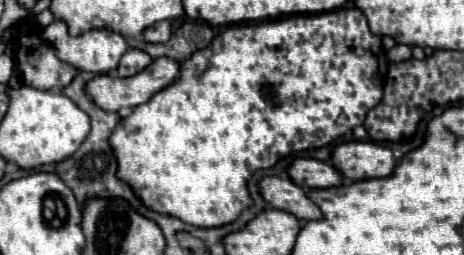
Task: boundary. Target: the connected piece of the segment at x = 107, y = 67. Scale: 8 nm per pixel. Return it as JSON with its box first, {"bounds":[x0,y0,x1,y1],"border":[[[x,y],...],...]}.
{"bounds":[41,21,127,73],"border":[[[53,21],[51,25],[47,25],[43,31],[41,31],[41,37],[53,47],[55,55],[65,61],[65,63],[71,63],[73,67],[81,69],[81,71],[91,71],[91,73],[107,73],[107,71],[113,71],[117,65],[119,65],[119,59],[121,55],[127,51],[127,41],[115,33],[115,31],[109,31],[109,29],[91,29],[79,37],[71,37],[67,33],[67,25],[63,21]]]}

